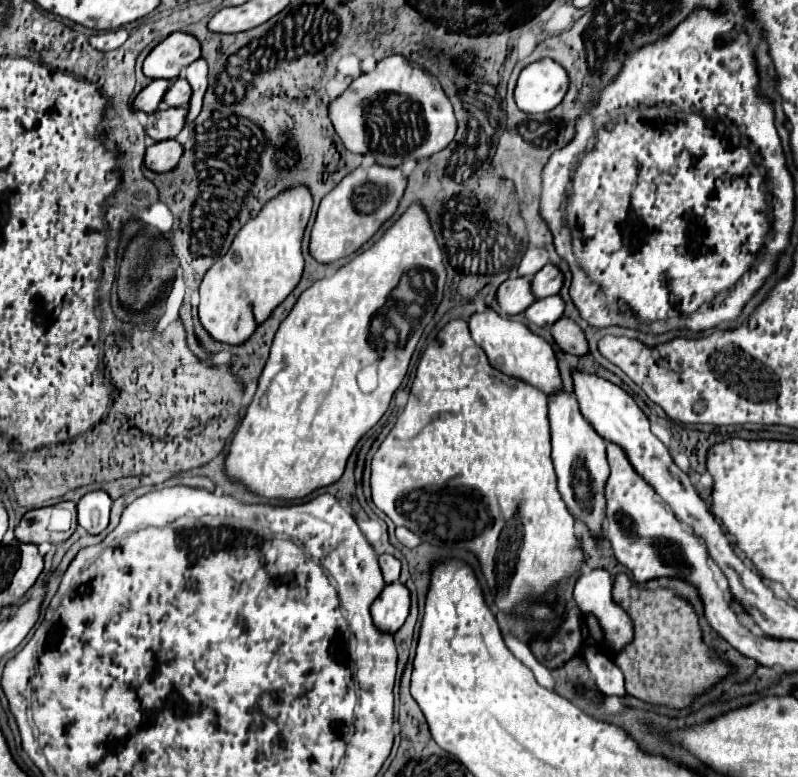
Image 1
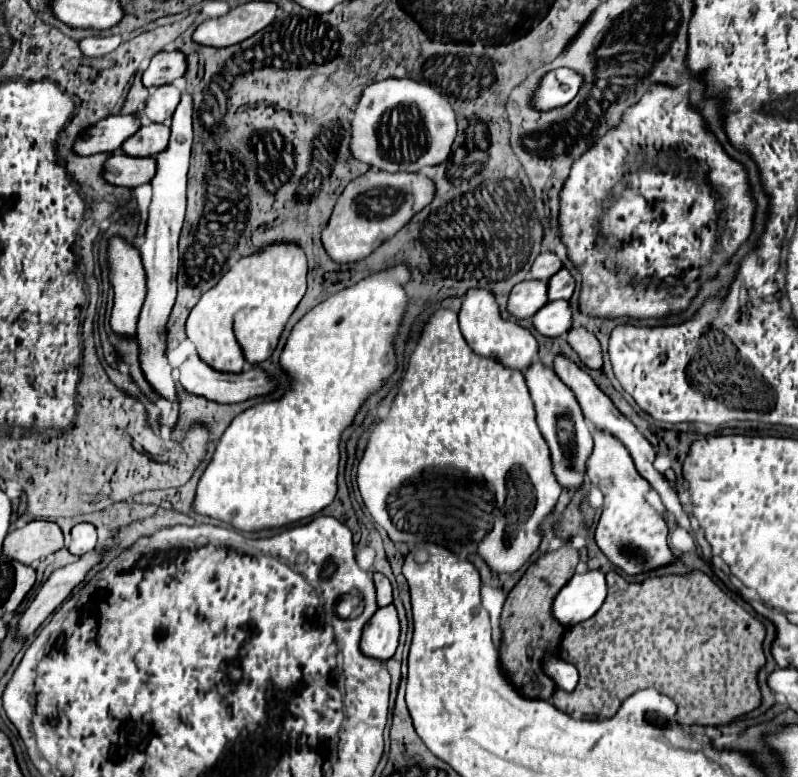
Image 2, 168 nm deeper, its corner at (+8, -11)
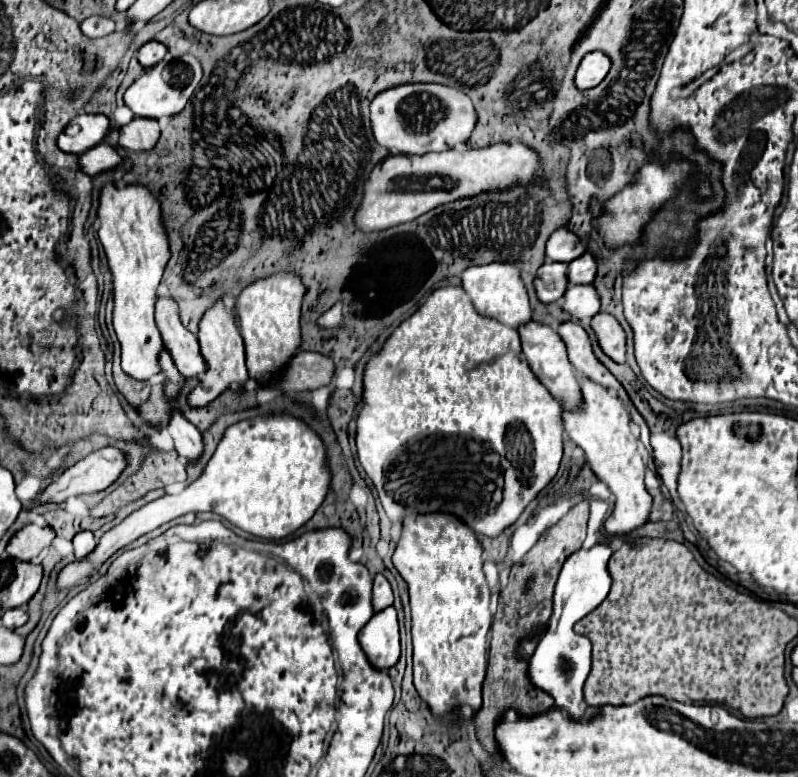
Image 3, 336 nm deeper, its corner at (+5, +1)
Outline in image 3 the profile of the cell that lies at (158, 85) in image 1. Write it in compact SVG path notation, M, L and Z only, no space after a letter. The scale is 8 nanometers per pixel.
M82 113L70 121L70 125L60 133L58 147L66 153L84 153L98 143L110 131L110 119L106 115Z

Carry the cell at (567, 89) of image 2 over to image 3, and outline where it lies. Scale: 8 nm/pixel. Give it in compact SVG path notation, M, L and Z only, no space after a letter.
M594 51L594 53L586 53L576 69L576 75L574 75L574 85L578 89L590 89L594 85L598 85L602 81L602 77L606 77L610 69L610 59L600 53L600 51Z

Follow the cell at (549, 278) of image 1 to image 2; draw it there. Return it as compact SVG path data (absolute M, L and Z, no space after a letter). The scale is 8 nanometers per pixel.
M561 269L559 273L555 273L549 281L549 301L557 301L557 299L571 299L575 289L575 279L567 269Z

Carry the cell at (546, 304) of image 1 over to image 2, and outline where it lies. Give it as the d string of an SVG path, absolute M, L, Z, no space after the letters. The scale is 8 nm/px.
M569 301L547 303L543 309L539 309L539 313L535 313L533 325L541 335L547 335L547 337L559 337L567 333L567 329L571 329L573 325Z

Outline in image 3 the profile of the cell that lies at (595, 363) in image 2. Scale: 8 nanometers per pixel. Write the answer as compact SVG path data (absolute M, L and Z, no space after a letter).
M598 313L592 317L590 321L592 331L596 333L598 345L602 347L602 351L616 363L624 363L626 361L626 335L622 331L622 327L618 325L618 321L608 315L608 313Z

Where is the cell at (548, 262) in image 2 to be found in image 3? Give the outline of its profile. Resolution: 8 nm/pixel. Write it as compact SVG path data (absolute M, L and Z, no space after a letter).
M566 227L554 231L546 243L546 261L548 263L554 263L554 261L568 263L574 257L580 257L582 253L584 253L584 245Z

